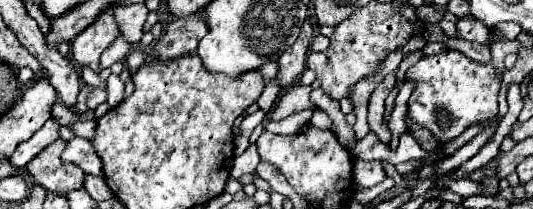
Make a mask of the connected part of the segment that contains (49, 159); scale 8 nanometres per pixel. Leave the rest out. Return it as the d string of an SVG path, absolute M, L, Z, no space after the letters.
M57 139L53 145L45 147L33 161L27 165L27 173L47 191L67 193L73 189L81 189L85 181L85 173L77 165L67 165L61 161L61 151L65 149L65 141Z

